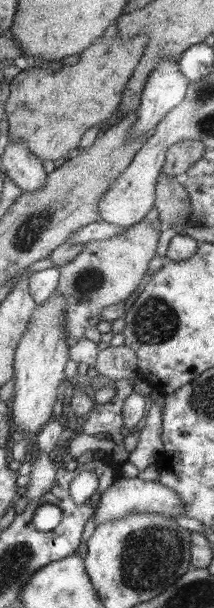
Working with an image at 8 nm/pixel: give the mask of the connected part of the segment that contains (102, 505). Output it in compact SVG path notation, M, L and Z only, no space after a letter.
M137 477L117 479L111 487L100 491L95 500L96 508L92 519L99 523L133 514L171 514L173 517L183 515L183 510L185 510L185 503L183 503L181 495L177 495L177 491L163 486L159 481L147 482L147 480L140 480Z

